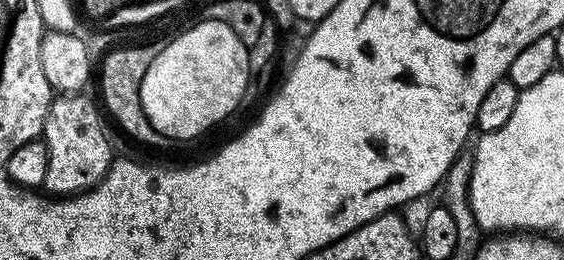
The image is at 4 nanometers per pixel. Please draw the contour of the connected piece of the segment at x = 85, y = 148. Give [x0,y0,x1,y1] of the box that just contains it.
[41,95,116,198]

